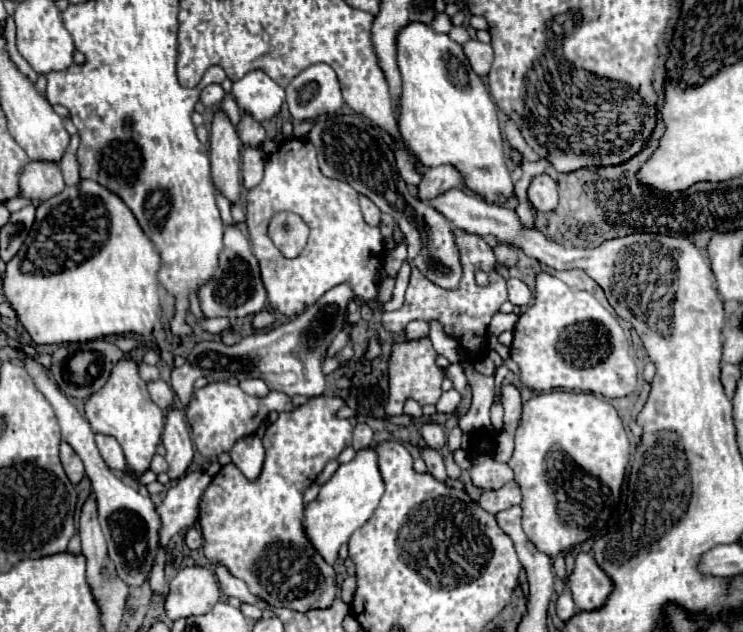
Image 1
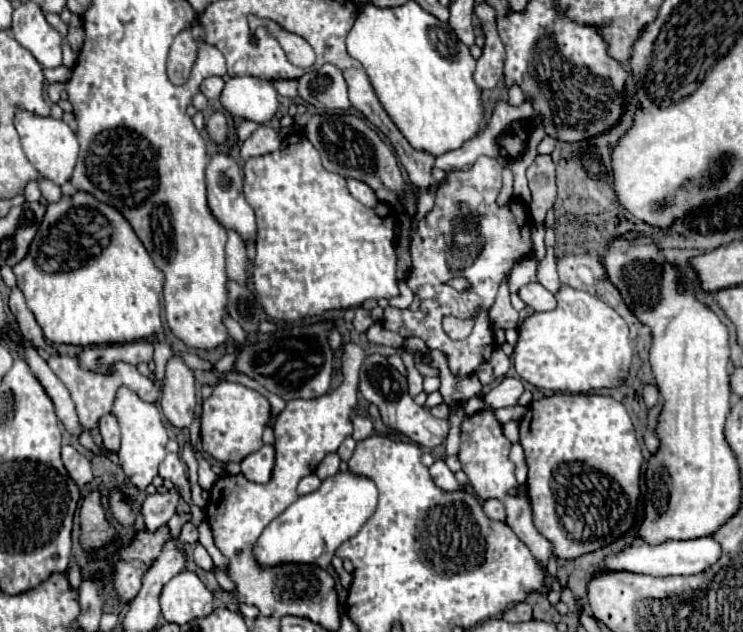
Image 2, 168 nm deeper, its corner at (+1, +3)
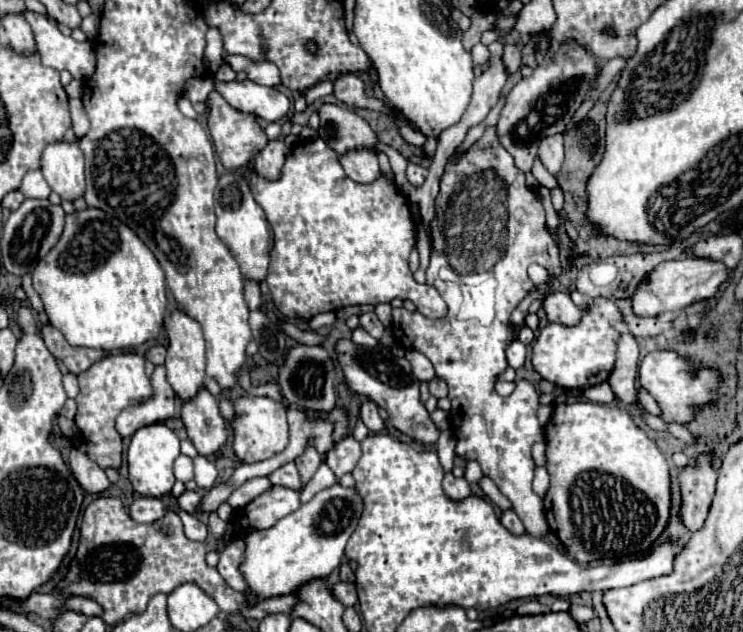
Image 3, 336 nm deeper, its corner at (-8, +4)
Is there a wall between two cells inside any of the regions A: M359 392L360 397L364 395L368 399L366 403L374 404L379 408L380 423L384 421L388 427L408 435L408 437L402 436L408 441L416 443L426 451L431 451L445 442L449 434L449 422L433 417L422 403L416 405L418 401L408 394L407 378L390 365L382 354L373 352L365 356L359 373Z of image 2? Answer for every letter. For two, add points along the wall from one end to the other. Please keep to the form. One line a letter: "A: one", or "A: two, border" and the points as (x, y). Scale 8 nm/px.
A: one

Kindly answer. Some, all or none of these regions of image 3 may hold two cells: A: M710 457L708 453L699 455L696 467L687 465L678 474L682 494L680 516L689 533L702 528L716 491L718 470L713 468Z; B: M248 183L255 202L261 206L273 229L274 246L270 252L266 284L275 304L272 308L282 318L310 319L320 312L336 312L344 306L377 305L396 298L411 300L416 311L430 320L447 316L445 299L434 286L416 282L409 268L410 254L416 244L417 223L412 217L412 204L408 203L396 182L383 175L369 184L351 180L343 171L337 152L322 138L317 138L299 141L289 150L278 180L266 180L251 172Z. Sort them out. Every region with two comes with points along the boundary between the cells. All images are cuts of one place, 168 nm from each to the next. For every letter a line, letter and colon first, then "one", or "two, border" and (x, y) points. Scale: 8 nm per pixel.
A: one
B: one

